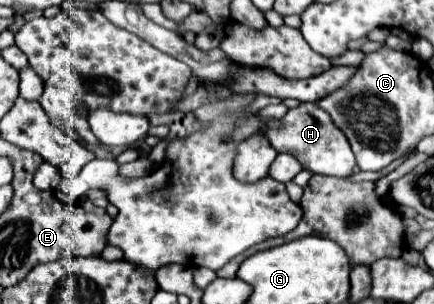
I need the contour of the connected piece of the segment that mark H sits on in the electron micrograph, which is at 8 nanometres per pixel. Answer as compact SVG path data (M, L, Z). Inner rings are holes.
M301 103L299 107L289 109L287 115L279 121L261 121L259 117L251 117L235 131L235 141L239 143L241 139L253 135L259 129L263 129L263 133L269 137L277 153L295 155L295 159L301 161L303 169L309 169L317 175L349 177L353 173L353 167L357 165L345 133L333 123L331 115L323 111L317 103Z

